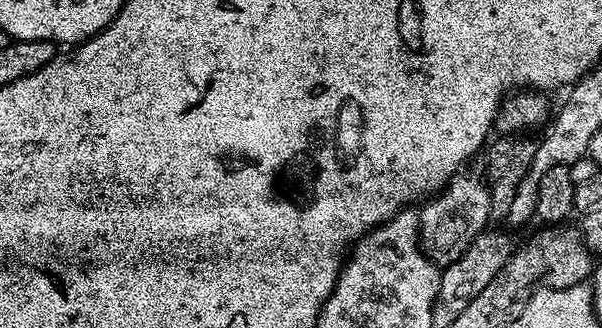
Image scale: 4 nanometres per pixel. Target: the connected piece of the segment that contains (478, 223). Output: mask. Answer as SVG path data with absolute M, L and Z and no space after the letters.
M459 172L445 183L446 191L431 197L420 210L420 241L435 266L445 268L460 260L464 252L487 229L490 217L490 188L480 177Z

